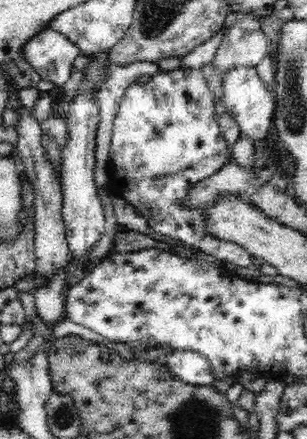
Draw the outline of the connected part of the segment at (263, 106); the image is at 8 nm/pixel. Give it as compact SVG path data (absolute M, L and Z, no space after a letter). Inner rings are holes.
M240 66L222 76L222 99L227 112L238 123L239 132L250 140L263 141L270 134L270 126L274 122L274 112L277 111L275 94L269 90L265 82L258 77L257 68Z

